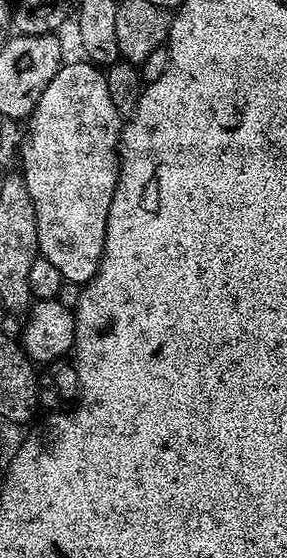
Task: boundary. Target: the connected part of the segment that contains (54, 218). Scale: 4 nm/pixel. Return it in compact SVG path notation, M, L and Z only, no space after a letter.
M68 61L60 66L57 76L53 76L45 92L41 92L41 100L37 100L25 126L21 173L37 212L38 253L57 267L64 282L86 284L99 271L103 259L109 204L113 204L113 192L119 179L119 135L125 122L117 108L113 108L106 73L90 61L82 61Z

